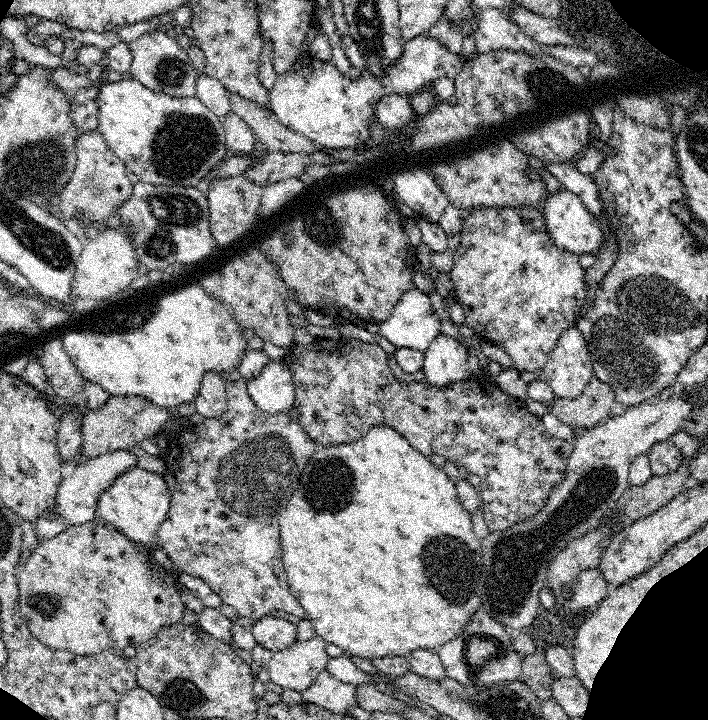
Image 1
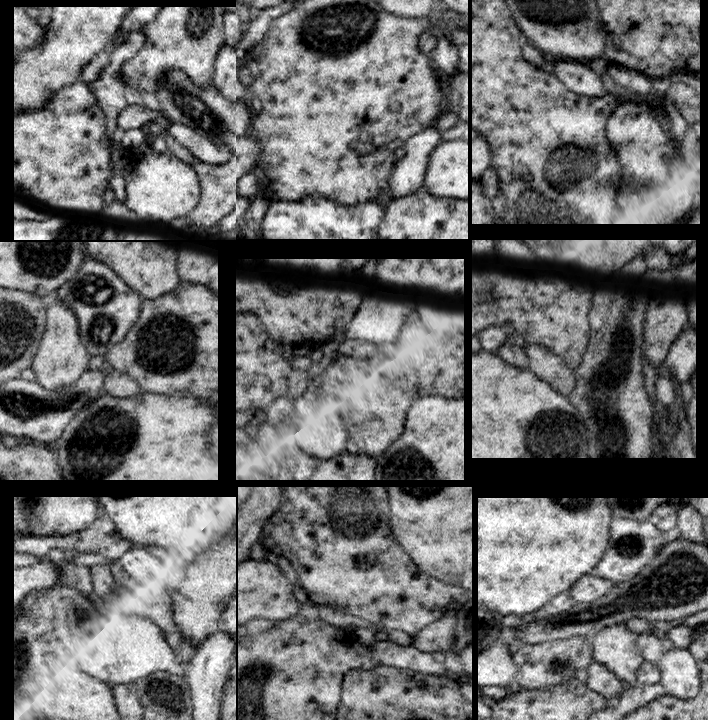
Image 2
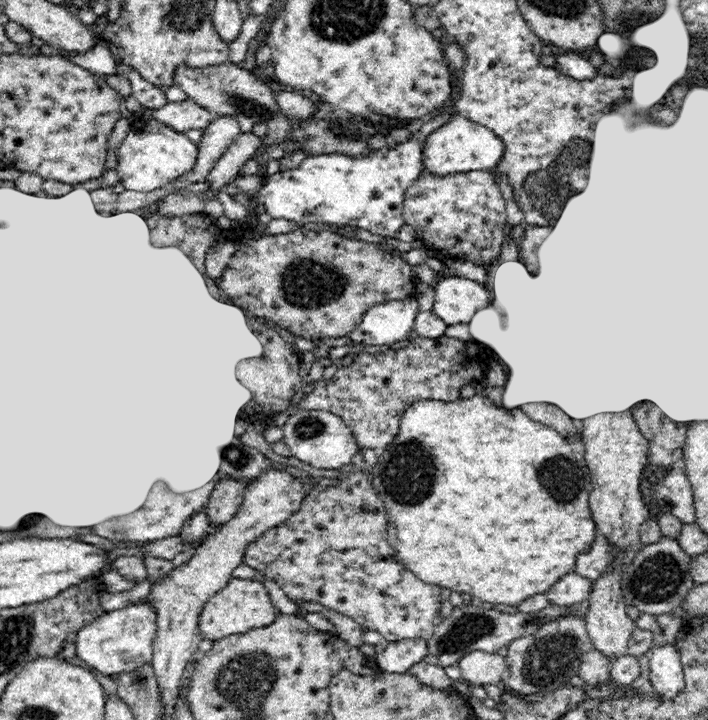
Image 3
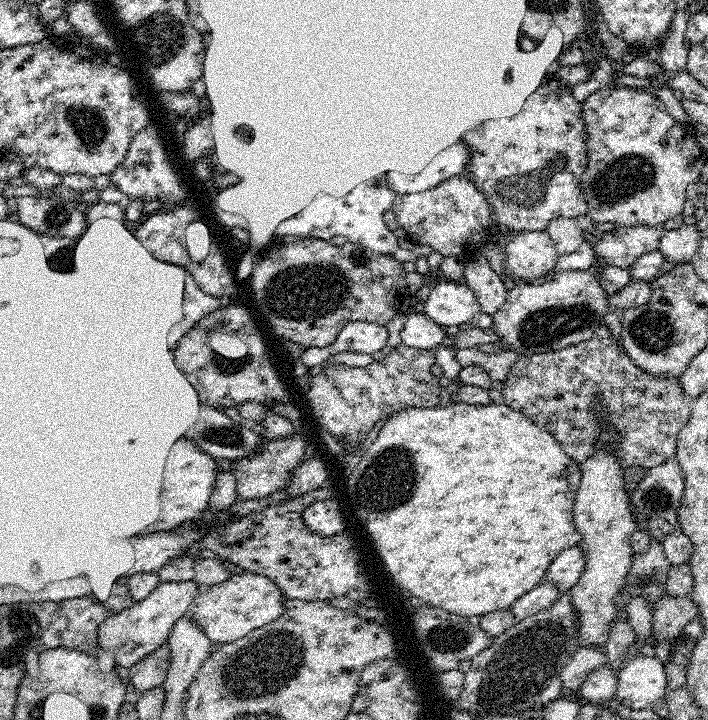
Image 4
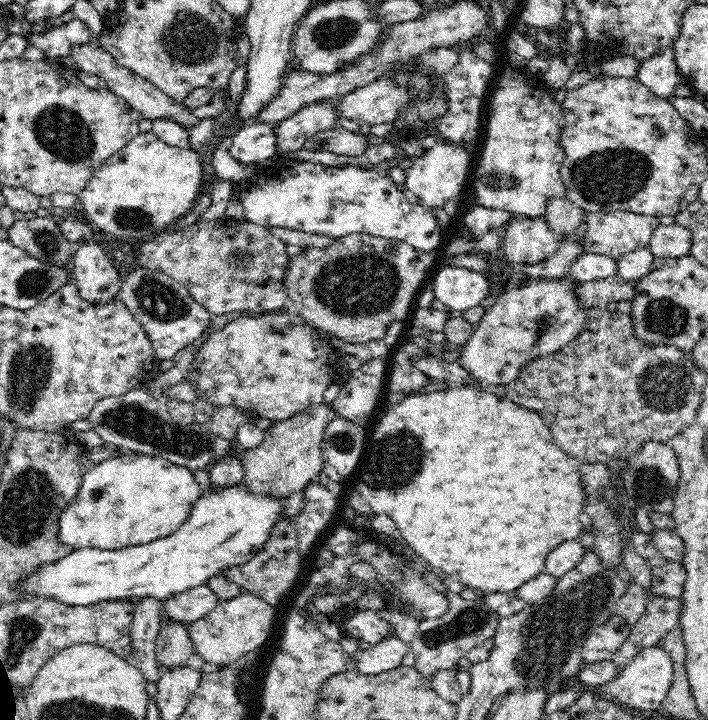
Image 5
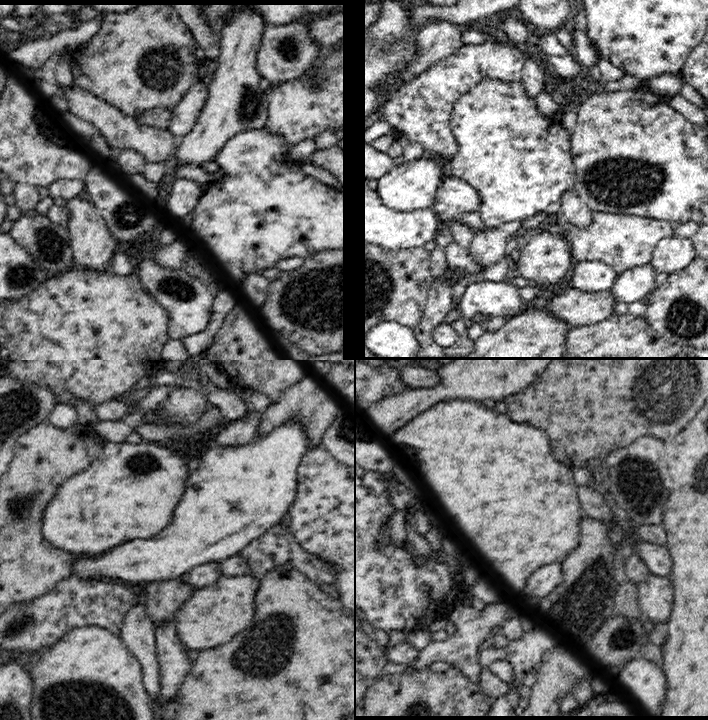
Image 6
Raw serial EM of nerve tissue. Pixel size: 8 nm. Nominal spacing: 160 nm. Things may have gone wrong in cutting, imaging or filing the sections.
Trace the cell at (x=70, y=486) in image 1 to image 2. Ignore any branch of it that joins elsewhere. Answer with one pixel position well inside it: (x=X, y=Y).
(x=207, y=673)

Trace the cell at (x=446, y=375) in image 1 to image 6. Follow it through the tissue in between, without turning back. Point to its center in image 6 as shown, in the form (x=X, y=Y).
(x=497, y=299)

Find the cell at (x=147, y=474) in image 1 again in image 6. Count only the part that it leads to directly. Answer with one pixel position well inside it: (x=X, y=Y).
(x=216, y=613)

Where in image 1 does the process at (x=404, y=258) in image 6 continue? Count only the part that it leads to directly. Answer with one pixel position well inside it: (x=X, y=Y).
(x=319, y=220)

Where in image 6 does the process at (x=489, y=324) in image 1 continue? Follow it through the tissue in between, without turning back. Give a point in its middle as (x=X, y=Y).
(x=457, y=197)

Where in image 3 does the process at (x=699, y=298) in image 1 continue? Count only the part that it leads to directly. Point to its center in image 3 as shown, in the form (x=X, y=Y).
(x=559, y=153)

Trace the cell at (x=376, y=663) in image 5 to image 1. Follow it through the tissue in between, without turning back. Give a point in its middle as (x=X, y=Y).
(x=274, y=634)

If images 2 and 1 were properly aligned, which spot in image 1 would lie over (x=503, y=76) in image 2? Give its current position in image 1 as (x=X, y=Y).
(x=637, y=183)

